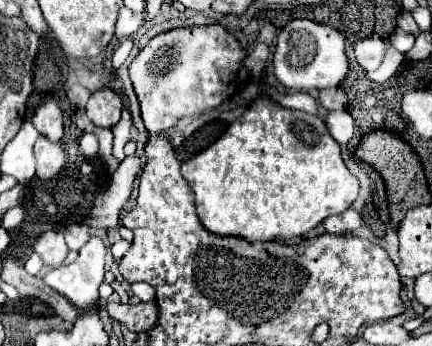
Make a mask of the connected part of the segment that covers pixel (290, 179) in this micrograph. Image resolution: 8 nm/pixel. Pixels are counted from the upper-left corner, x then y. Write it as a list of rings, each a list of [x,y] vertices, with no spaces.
[[[250,83],[240,93],[240,97],[250,100],[249,105],[244,111],[244,115],[240,115],[228,129],[226,133],[214,143],[210,145],[208,149],[204,149],[202,153],[198,153],[196,157],[188,159],[182,163],[182,175],[184,179],[188,181],[190,189],[194,191],[194,197],[196,197],[196,213],[204,225],[206,231],[214,233],[214,235],[220,235],[220,237],[240,237],[244,241],[274,241],[274,239],[292,239],[292,237],[300,237],[304,233],[308,233],[310,229],[314,229],[318,223],[322,223],[326,217],[330,215],[338,215],[342,211],[346,211],[354,199],[358,197],[358,189],[360,189],[360,183],[358,179],[348,171],[348,167],[344,165],[342,161],[342,155],[340,155],[340,145],[334,141],[332,135],[328,135],[328,129],[324,125],[324,121],[318,117],[318,115],[310,115],[310,113],[304,113],[304,111],[296,111],[296,109],[286,109],[270,99],[262,99],[259,86],[257,84]]]

